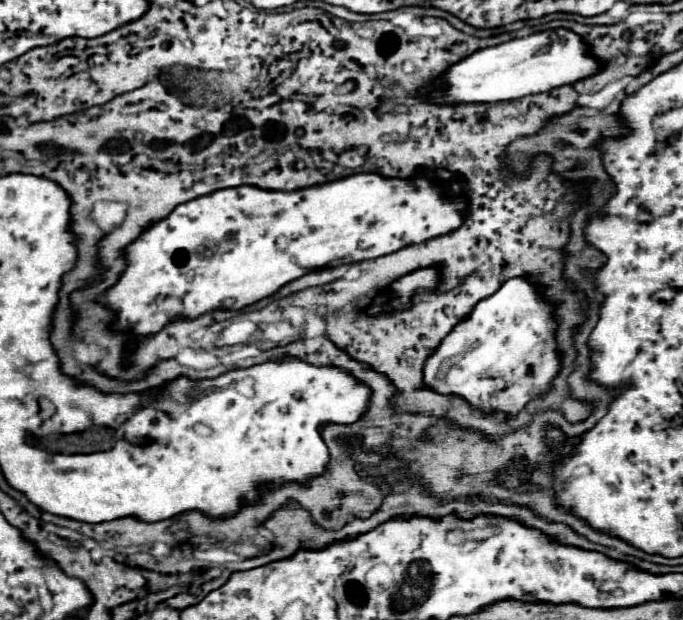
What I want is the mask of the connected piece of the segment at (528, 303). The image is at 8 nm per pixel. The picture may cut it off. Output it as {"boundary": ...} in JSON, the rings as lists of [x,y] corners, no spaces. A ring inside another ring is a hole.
{"boundary":[[[511,278],[493,296],[481,300],[475,310],[445,336],[435,354],[425,362],[425,384],[441,394],[461,394],[475,408],[517,414],[529,398],[545,392],[551,378],[559,372],[559,352],[553,340],[555,326],[551,304],[539,298],[537,288],[527,278]]]}

